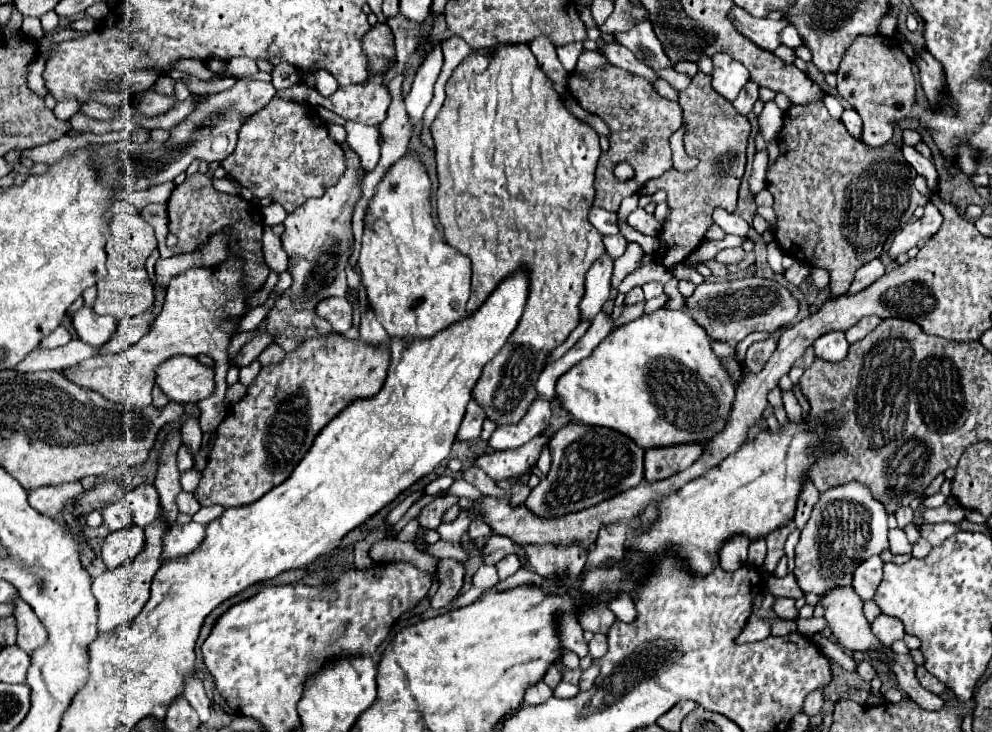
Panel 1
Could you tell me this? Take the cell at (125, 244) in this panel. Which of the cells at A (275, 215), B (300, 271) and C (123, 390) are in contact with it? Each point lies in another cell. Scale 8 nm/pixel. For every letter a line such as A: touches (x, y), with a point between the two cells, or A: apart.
A: apart
B: apart
C: touches (135, 315)

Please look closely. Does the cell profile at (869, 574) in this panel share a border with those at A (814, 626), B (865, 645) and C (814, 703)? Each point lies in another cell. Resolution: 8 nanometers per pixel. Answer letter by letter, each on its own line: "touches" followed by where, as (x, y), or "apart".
A: apart
B: touches (856, 593)
C: apart

